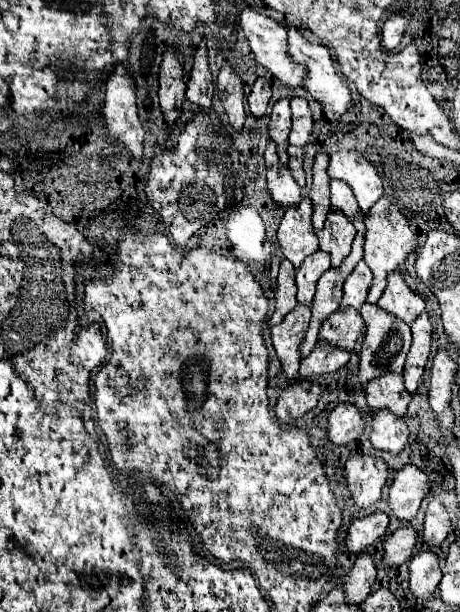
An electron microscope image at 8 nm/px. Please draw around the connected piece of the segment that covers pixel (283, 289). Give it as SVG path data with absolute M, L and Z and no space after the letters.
M282 260L280 274L278 274L278 290L276 290L276 310L270 318L270 326L278 324L288 312L294 310L296 306L296 268L290 264L290 260Z

